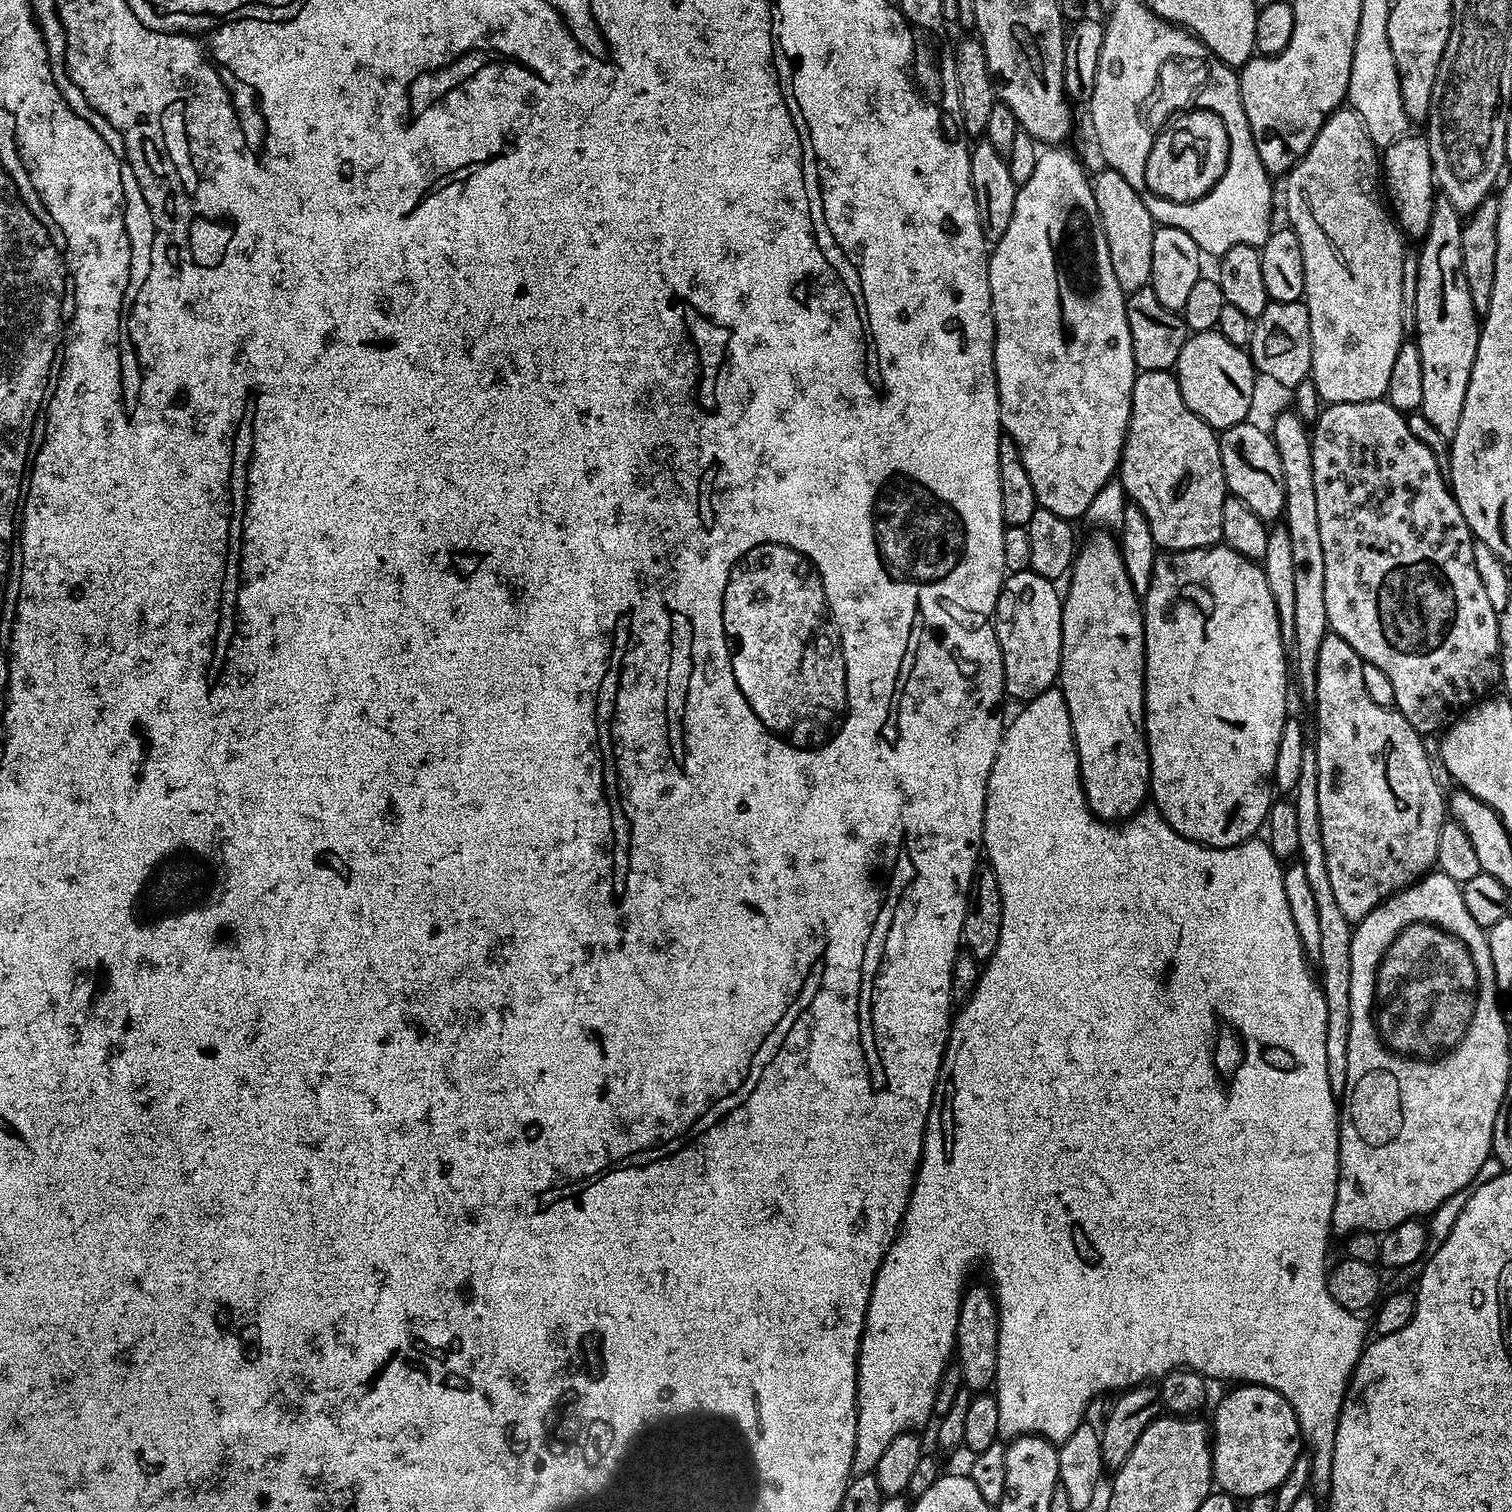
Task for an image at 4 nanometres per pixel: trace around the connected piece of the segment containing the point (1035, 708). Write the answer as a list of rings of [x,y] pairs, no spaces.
[[[1053,686],[1053,687],[1050,687],[1050,688],[1048,688],[1048,689],[1047,689],[1047,690],[1046,690],[1046,691],[1045,691],[1045,692],[1043,692],[1043,693],[1042,693],[1042,694],[1038,694],[1038,695],[1037,695],[1037,696],[1036,696],[1036,697],[1035,697],[1035,698],[1034,698],[1034,699],[1032,699],[1032,700],[1030,700],[1030,701],[1027,701],[1027,703],[1025,703],[1025,704],[1024,704],[1024,705],[1023,705],[1023,707],[1021,707],[1021,708],[1024,708],[1024,709],[1022,709],[1022,710],[1021,710],[1021,712],[1020,712],[1020,713],[1018,713],[1018,714],[1017,714],[1017,716],[1016,716],[1016,717],[1014,717],[1014,718],[1013,718],[1013,720],[1010,720],[1010,723],[1009,723],[1009,724],[1008,724],[1008,725],[1007,725],[1007,727],[1005,727],[1005,730],[1004,730],[1004,736],[1003,736],[1003,738],[1002,738],[1002,739],[1001,739],[1001,740],[1000,740],[1000,745],[999,745],[999,746],[998,746],[998,754],[997,754],[997,755],[996,755],[996,757],[995,757],[995,758],[994,758],[994,766],[993,766],[993,767],[992,767],[992,773],[991,773],[991,774],[990,774],[990,778],[989,778],[989,779],[988,779],[988,789],[987,789],[987,790],[986,790],[986,798],[985,798],[985,799],[984,799],[984,847],[983,847],[983,851],[984,851],[984,852],[985,852],[985,853],[986,853],[986,860],[987,860],[987,863],[988,863],[988,864],[989,864],[989,865],[990,865],[990,866],[991,866],[991,867],[992,867],[992,869],[993,869],[993,870],[994,870],[994,874],[995,874],[995,875],[996,875],[996,877],[997,877],[997,878],[998,878],[998,886],[999,886],[999,887],[1000,887],[1000,893],[1001,893],[1001,894],[1002,894],[1002,922],[1001,922],[1001,923],[1000,923],[1000,933],[999,933],[999,934],[998,934],[998,950],[994,950],[994,954],[993,954],[993,955],[992,955],[992,957],[991,957],[991,958],[990,958],[990,959],[988,959],[988,961],[987,961],[987,962],[986,962],[986,963],[985,963],[985,964],[984,964],[984,965],[983,965],[983,968],[982,968],[982,971],[981,971],[981,973],[980,973],[980,977],[979,977],[979,978],[978,978],[978,980],[977,980],[977,986],[976,986],[976,989],[975,989],[975,990],[973,990],[973,994],[972,994],[972,996],[971,996],[971,997],[969,997],[969,999],[968,999],[968,1000],[967,1000],[967,1001],[965,1001],[965,1002],[964,1002],[964,1003],[963,1003],[963,1004],[962,1004],[962,1007],[961,1007],[961,1008],[960,1008],[960,1009],[959,1009],[959,1011],[957,1011],[957,1012],[956,1012],[956,1013],[955,1013],[955,1016],[954,1016],[954,1019],[953,1019],[953,1021],[952,1021],[952,1023],[951,1023],[951,1025],[950,1025],[950,1031],[949,1031],[949,1034],[948,1034],[948,1044],[947,1044],[947,1045],[946,1045],[946,1047],[945,1047],[945,1048],[944,1048],[944,1060],[943,1060],[943,1061],[942,1061],[942,1062],[941,1062],[941,1063],[940,1063],[940,1073],[939,1073],[939,1074],[938,1074],[938,1078],[937,1078],[937,1079],[936,1079],[936,1093],[934,1093],[934,1094],[933,1094],[933,1096],[932,1096],[932,1109],[931,1109],[931,1110],[930,1110],[930,1114],[929,1114],[929,1115],[928,1115],[928,1126],[927,1126],[927,1128],[925,1128],[925,1130],[924,1130],[924,1155],[923,1155],[923,1156],[921,1156],[921,1158],[920,1158],[920,1166],[919,1166],[919,1168],[917,1168],[917,1169],[916,1169],[916,1184],[915,1184],[915,1185],[914,1185],[914,1186],[913,1186],[913,1187],[912,1187],[912,1193],[911,1193],[911,1194],[910,1194],[910,1198],[909,1198],[909,1199],[908,1199],[908,1209],[907,1209],[907,1210],[906,1210],[906,1211],[904,1211],[904,1221],[903,1221],[903,1222],[902,1222],[902,1223],[900,1223],[900,1230],[899,1230],[899,1232],[897,1232],[897,1233],[896,1233],[896,1241],[894,1241],[894,1243],[893,1243],[893,1244],[892,1244],[892,1245],[891,1245],[891,1246],[890,1246],[890,1250],[889,1250],[889,1251],[888,1251],[888,1253],[887,1253],[887,1254],[886,1254],[886,1258],[885,1258],[885,1259],[884,1259],[884,1261],[883,1261],[883,1262],[882,1262],[882,1266],[881,1266],[881,1267],[880,1267],[880,1269],[879,1269],[879,1270],[878,1270],[878,1274],[877,1274],[877,1275],[876,1275],[876,1281],[875,1281],[875,1282],[874,1282],[874,1286],[873,1286],[873,1287],[872,1287],[872,1293],[871,1293],[871,1294],[870,1294],[870,1302],[869,1302],[869,1303],[868,1303],[868,1313],[867,1313],[867,1314],[866,1314],[866,1318],[865,1318],[865,1319],[864,1319],[864,1333],[863,1333],[863,1334],[862,1334],[862,1338],[861,1338],[861,1339],[860,1339],[860,1359],[859,1359],[859,1360],[857,1360],[857,1361],[856,1361],[856,1411],[857,1411],[857,1413],[856,1413],[856,1448],[857,1448],[857,1449],[858,1449],[858,1450],[859,1450],[859,1452],[860,1452],[860,1473],[862,1473],[862,1472],[872,1472],[872,1471],[873,1471],[873,1469],[875,1469],[875,1467],[876,1467],[876,1463],[877,1463],[877,1462],[878,1462],[878,1458],[882,1458],[882,1454],[886,1454],[886,1446],[890,1446],[890,1442],[891,1442],[891,1441],[892,1441],[892,1440],[893,1440],[893,1439],[894,1439],[894,1438],[898,1438],[898,1436],[899,1436],[899,1435],[900,1435],[900,1434],[902,1434],[902,1433],[903,1433],[903,1432],[910,1432],[910,1431],[913,1431],[913,1430],[920,1430],[920,1427],[922,1427],[922,1426],[923,1426],[923,1424],[924,1424],[924,1423],[926,1423],[926,1422],[927,1422],[927,1420],[928,1420],[928,1419],[930,1419],[930,1420],[932,1420],[932,1419],[933,1419],[933,1416],[934,1416],[934,1415],[933,1415],[933,1412],[934,1412],[934,1410],[935,1410],[935,1398],[936,1398],[936,1391],[937,1391],[937,1390],[938,1390],[938,1388],[939,1388],[939,1382],[940,1382],[940,1378],[941,1378],[941,1376],[942,1376],[942,1374],[943,1374],[943,1372],[944,1372],[944,1369],[945,1369],[945,1368],[947,1368],[947,1367],[948,1367],[948,1366],[949,1366],[949,1364],[950,1364],[950,1361],[951,1361],[951,1360],[952,1360],[952,1359],[953,1359],[953,1356],[954,1356],[954,1349],[955,1349],[955,1347],[956,1347],[956,1331],[957,1331],[957,1330],[958,1330],[958,1314],[959,1314],[959,1313],[960,1313],[960,1300],[961,1300],[961,1299],[962,1299],[962,1298],[963,1298],[963,1297],[964,1297],[964,1293],[965,1293],[965,1291],[966,1291],[966,1283],[965,1283],[965,1284],[964,1284],[964,1279],[966,1279],[966,1278],[967,1278],[967,1276],[968,1276],[968,1271],[970,1271],[970,1270],[971,1270],[971,1268],[972,1268],[972,1267],[974,1267],[974,1266],[975,1266],[975,1264],[976,1264],[976,1263],[978,1263],[978,1262],[979,1262],[979,1260],[988,1260],[988,1272],[989,1272],[989,1274],[990,1274],[990,1275],[992,1275],[992,1281],[990,1281],[990,1284],[991,1284],[991,1287],[992,1287],[992,1288],[993,1288],[993,1289],[994,1289],[994,1295],[995,1295],[995,1297],[996,1297],[996,1299],[997,1299],[997,1301],[998,1301],[998,1307],[999,1307],[999,1309],[1000,1309],[1000,1332],[1001,1332],[1001,1334],[1002,1334],[1002,1335],[1003,1335],[1003,1336],[1004,1336],[1004,1356],[998,1356],[998,1360],[1004,1360],[1004,1376],[1008,1376],[1008,1380],[1004,1380],[1004,1384],[1008,1384],[1008,1388],[1004,1388],[1004,1396],[1008,1396],[1008,1392],[1012,1392],[1012,1396],[1016,1396],[1016,1376],[1028,1376],[1028,1420],[1004,1420],[1004,1424],[1020,1424],[1020,1428],[1024,1428],[1024,1424],[1032,1424],[1032,1408],[1036,1408],[1036,1416],[1040,1416],[1040,1436],[1043,1436],[1043,1437],[1044,1437],[1044,1439],[1046,1439],[1046,1440],[1051,1440],[1051,1441],[1052,1441],[1052,1443],[1053,1443],[1053,1444],[1055,1444],[1055,1445],[1057,1445],[1057,1446],[1059,1446],[1059,1445],[1061,1445],[1061,1444],[1062,1444],[1062,1443],[1063,1443],[1063,1441],[1064,1441],[1064,1440],[1066,1440],[1066,1439],[1068,1439],[1068,1438],[1070,1438],[1070,1434],[1072,1434],[1072,1433],[1074,1433],[1074,1430],[1077,1430],[1077,1429],[1078,1429],[1078,1426],[1079,1426],[1079,1425],[1080,1425],[1080,1424],[1082,1424],[1082,1423],[1085,1423],[1085,1420],[1086,1420],[1086,1417],[1087,1417],[1087,1416],[1084,1416],[1084,1415],[1086,1415],[1086,1414],[1087,1414],[1087,1412],[1088,1412],[1088,1407],[1090,1407],[1090,1406],[1091,1406],[1091,1404],[1092,1404],[1092,1399],[1094,1399],[1094,1398],[1095,1398],[1095,1396],[1100,1396],[1100,1395],[1102,1395],[1102,1394],[1103,1394],[1103,1392],[1112,1392],[1112,1393],[1111,1393],[1111,1394],[1116,1394],[1116,1393],[1119,1393],[1119,1392],[1120,1392],[1120,1391],[1121,1391],[1121,1390],[1123,1390],[1123,1389],[1125,1389],[1125,1388],[1134,1388],[1134,1387],[1136,1387],[1136,1385],[1138,1385],[1138,1384],[1142,1384],[1142,1383],[1145,1383],[1145,1382],[1148,1382],[1148,1381],[1152,1381],[1152,1382],[1156,1382],[1156,1381],[1159,1381],[1159,1380],[1160,1380],[1160,1379],[1161,1379],[1161,1377],[1163,1377],[1163,1376],[1165,1376],[1165,1375],[1167,1375],[1167,1373],[1168,1373],[1168,1372],[1170,1372],[1170,1371],[1174,1371],[1174,1370],[1176,1370],[1176,1369],[1188,1369],[1188,1370],[1190,1370],[1190,1371],[1192,1371],[1192,1372],[1198,1372],[1198,1373],[1200,1373],[1200,1374],[1201,1374],[1201,1375],[1202,1375],[1202,1376],[1203,1376],[1203,1377],[1205,1377],[1205,1378],[1211,1378],[1211,1379],[1212,1379],[1212,1380],[1213,1380],[1213,1378],[1214,1378],[1214,1379],[1216,1379],[1216,1380],[1236,1380],[1236,1381],[1232,1381],[1232,1382],[1243,1382],[1243,1383],[1245,1383],[1245,1384],[1261,1384],[1261,1385],[1262,1385],[1262,1386],[1266,1386],[1266,1387],[1267,1387],[1267,1388],[1269,1388],[1269,1389],[1270,1389],[1270,1390],[1274,1390],[1274,1391],[1275,1391],[1275,1392],[1277,1392],[1277,1393],[1278,1393],[1278,1394],[1282,1394],[1282,1398],[1286,1398],[1286,1402],[1290,1402],[1290,1406],[1291,1406],[1291,1407],[1292,1407],[1292,1409],[1293,1409],[1293,1410],[1294,1410],[1294,1414],[1295,1414],[1295,1415],[1296,1415],[1296,1417],[1297,1417],[1297,1418],[1298,1418],[1298,1426],[1299,1426],[1299,1427],[1300,1427],[1300,1439],[1301,1439],[1301,1441],[1302,1441],[1302,1444],[1303,1444],[1303,1447],[1304,1447],[1304,1448],[1305,1448],[1305,1449],[1306,1449],[1306,1452],[1307,1452],[1307,1455],[1308,1455],[1308,1456],[1309,1456],[1309,1457],[1310,1457],[1310,1459],[1311,1459],[1311,1462],[1312,1462],[1312,1465],[1311,1465],[1311,1466],[1310,1466],[1310,1478],[1309,1478],[1309,1479],[1308,1479],[1308,1485],[1309,1485],[1309,1487],[1310,1487],[1310,1492],[1311,1492],[1311,1495],[1313,1495],[1313,1496],[1315,1496],[1315,1497],[1316,1497],[1316,1499],[1317,1499],[1317,1500],[1319,1500],[1319,1501],[1321,1501],[1321,1502],[1324,1502],[1324,1501],[1327,1501],[1327,1499],[1328,1499],[1328,1497],[1329,1497],[1329,1495],[1330,1495],[1330,1493],[1331,1493],[1331,1491],[1332,1491],[1332,1475],[1333,1475],[1333,1474],[1334,1474],[1334,1458],[1333,1458],[1333,1457],[1332,1457],[1332,1455],[1333,1455],[1333,1454],[1334,1454],[1334,1438],[1335,1438],[1335,1437],[1336,1437],[1336,1431],[1337,1431],[1337,1430],[1338,1430],[1338,1420],[1339,1420],[1339,1418],[1340,1418],[1340,1408],[1341,1408],[1341,1406],[1342,1406],[1342,1405],[1343,1405],[1343,1404],[1344,1404],[1344,1394],[1345,1394],[1345,1392],[1347,1392],[1347,1391],[1348,1391],[1348,1381],[1349,1381],[1349,1380],[1351,1380],[1351,1378],[1352,1378],[1352,1372],[1353,1372],[1353,1370],[1354,1370],[1354,1369],[1356,1369],[1356,1363],[1357,1363],[1357,1362],[1359,1362],[1359,1361],[1360,1361],[1360,1355],[1362,1355],[1362,1353],[1363,1353],[1363,1352],[1364,1352],[1364,1350],[1365,1350],[1365,1347],[1366,1347],[1366,1339],[1365,1339],[1365,1340],[1364,1340],[1364,1324],[1363,1324],[1363,1322],[1362,1322],[1362,1321],[1360,1321],[1360,1320],[1363,1320],[1363,1319],[1361,1319],[1361,1317],[1360,1317],[1360,1316],[1359,1316],[1359,1315],[1357,1315],[1357,1313],[1354,1313],[1354,1312],[1351,1312],[1351,1311],[1350,1311],[1350,1310],[1346,1310],[1346,1309],[1345,1309],[1345,1308],[1343,1308],[1343,1307],[1342,1307],[1342,1306],[1338,1306],[1338,1302],[1334,1302],[1334,1298],[1330,1298],[1330,1294],[1329,1294],[1329,1293],[1328,1293],[1328,1277],[1327,1277],[1327,1275],[1326,1275],[1326,1263],[1325,1263],[1325,1264],[1324,1264],[1324,1235],[1326,1235],[1326,1234],[1327,1234],[1327,1235],[1329,1235],[1329,1232],[1330,1232],[1330,1229],[1331,1229],[1331,1226],[1332,1226],[1332,1211],[1333,1211],[1333,1210],[1334,1210],[1334,1202],[1335,1202],[1335,1201],[1336,1201],[1336,1187],[1337,1187],[1337,1186],[1338,1186],[1338,1178],[1339,1178],[1339,1177],[1340,1177],[1340,1118],[1339,1118],[1339,1115],[1338,1115],[1338,1100],[1337,1100],[1337,1099],[1336,1099],[1336,1098],[1335,1098],[1335,1097],[1333,1097],[1333,1096],[1332,1096],[1332,1094],[1331,1094],[1331,1090],[1330,1090],[1330,1084],[1329,1084],[1329,1082],[1327,1082],[1327,1068],[1326,1068],[1326,1034],[1327,1034],[1327,1010],[1326,1010],[1326,998],[1325,998],[1325,997],[1324,997],[1324,996],[1323,996],[1323,990],[1322,990],[1322,988],[1321,988],[1321,985],[1320,985],[1320,984],[1319,984],[1319,983],[1318,983],[1318,980],[1317,980],[1317,977],[1316,977],[1316,976],[1315,976],[1315,975],[1314,975],[1314,972],[1313,972],[1313,976],[1314,976],[1314,977],[1312,977],[1312,972],[1311,972],[1311,970],[1310,970],[1310,969],[1308,969],[1308,967],[1310,967],[1310,961],[1309,961],[1309,959],[1308,959],[1308,957],[1307,957],[1307,956],[1305,956],[1305,954],[1304,954],[1304,947],[1303,947],[1303,946],[1302,946],[1302,942],[1301,942],[1301,941],[1300,941],[1300,939],[1299,939],[1299,938],[1298,938],[1298,930],[1294,930],[1294,918],[1290,918],[1290,906],[1286,906],[1286,890],[1285,890],[1285,889],[1284,889],[1284,868],[1283,868],[1283,867],[1282,867],[1282,864],[1281,864],[1281,861],[1279,861],[1279,860],[1277,860],[1277,859],[1276,859],[1276,856],[1275,856],[1275,855],[1274,855],[1274,853],[1272,853],[1272,848],[1271,848],[1271,846],[1270,846],[1270,845],[1269,845],[1269,844],[1267,844],[1267,842],[1265,842],[1265,841],[1264,841],[1264,840],[1263,840],[1263,839],[1260,839],[1260,838],[1253,838],[1253,839],[1250,839],[1250,840],[1245,840],[1245,841],[1244,841],[1244,843],[1242,843],[1242,844],[1235,844],[1235,846],[1233,846],[1233,848],[1209,848],[1209,847],[1207,847],[1207,846],[1205,846],[1205,845],[1202,845],[1202,844],[1198,844],[1198,843],[1196,843],[1196,841],[1194,841],[1194,840],[1188,840],[1188,839],[1186,839],[1186,837],[1184,837],[1184,836],[1183,836],[1183,835],[1182,835],[1182,834],[1178,834],[1178,833],[1177,833],[1177,832],[1175,832],[1175,830],[1174,830],[1174,829],[1173,829],[1173,828],[1172,828],[1172,827],[1170,827],[1170,825],[1169,825],[1169,824],[1167,824],[1167,823],[1166,823],[1166,822],[1165,822],[1165,820],[1164,820],[1164,817],[1163,817],[1163,816],[1161,816],[1161,815],[1160,815],[1160,813],[1159,813],[1159,811],[1157,811],[1157,809],[1156,809],[1156,808],[1155,808],[1155,807],[1152,807],[1152,806],[1148,806],[1148,807],[1145,807],[1145,808],[1144,808],[1144,809],[1143,809],[1143,810],[1141,810],[1141,811],[1139,811],[1139,812],[1137,812],[1137,813],[1136,813],[1136,815],[1135,815],[1135,816],[1133,816],[1133,817],[1131,817],[1131,820],[1130,820],[1130,822],[1124,822],[1124,823],[1121,823],[1121,824],[1120,824],[1120,825],[1119,825],[1119,826],[1117,826],[1117,825],[1116,825],[1116,824],[1115,824],[1115,823],[1112,823],[1112,822],[1105,822],[1105,821],[1103,821],[1103,820],[1100,820],[1100,819],[1099,819],[1099,818],[1097,818],[1097,816],[1096,816],[1096,815],[1094,815],[1094,814],[1093,814],[1093,813],[1092,813],[1092,812],[1091,812],[1091,811],[1090,811],[1090,809],[1088,809],[1088,799],[1086,799],[1086,797],[1085,797],[1085,796],[1084,796],[1084,789],[1083,789],[1083,788],[1081,788],[1081,787],[1080,787],[1080,763],[1079,763],[1079,762],[1078,762],[1078,754],[1077,754],[1077,753],[1076,753],[1076,743],[1075,743],[1075,742],[1074,742],[1074,734],[1073,734],[1073,733],[1072,733],[1072,723],[1071,723],[1071,722],[1070,722],[1070,714],[1069,714],[1069,713],[1068,713],[1068,707],[1067,707],[1067,706],[1066,706],[1066,698],[1065,698],[1065,697],[1064,697],[1064,695],[1063,695],[1063,694],[1062,694],[1062,690],[1061,690],[1061,689],[1060,689],[1060,687],[1058,687],[1058,686]]]

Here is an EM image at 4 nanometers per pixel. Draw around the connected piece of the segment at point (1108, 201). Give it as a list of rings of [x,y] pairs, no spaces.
[[[1101,167],[1101,172],[1094,176],[1092,189],[1094,190],[1094,202],[1098,202],[1098,214],[1102,218],[1102,226],[1106,234],[1106,246],[1110,246],[1110,262],[1114,266],[1114,278],[1118,278],[1120,288],[1124,293],[1137,292],[1140,288],[1149,287],[1152,278],[1152,255],[1154,254],[1154,234],[1158,227],[1152,219],[1150,210],[1146,210],[1146,202],[1142,202],[1138,190],[1122,178],[1112,168]]]

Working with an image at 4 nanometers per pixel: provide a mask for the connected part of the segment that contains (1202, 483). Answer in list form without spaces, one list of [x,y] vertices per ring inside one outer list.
[[[1171,371],[1140,372],[1134,382],[1132,409],[1124,449],[1118,465],[1118,479],[1127,499],[1142,510],[1153,531],[1157,549],[1185,552],[1210,548],[1222,540],[1222,502],[1226,495],[1220,441],[1217,433],[1198,414],[1186,406],[1180,387]]]

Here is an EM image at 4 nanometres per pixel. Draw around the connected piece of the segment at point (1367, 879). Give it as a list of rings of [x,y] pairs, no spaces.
[[[1335,634],[1322,638],[1322,647],[1318,649],[1316,703],[1314,705],[1314,711],[1316,711],[1314,743],[1318,770],[1318,814],[1321,816],[1322,846],[1325,847],[1326,869],[1329,870],[1331,889],[1334,890],[1335,901],[1338,902],[1339,909],[1342,910],[1342,914],[1346,916],[1352,926],[1364,920],[1366,914],[1374,911],[1383,900],[1388,899],[1395,892],[1409,888],[1417,880],[1421,880],[1423,876],[1427,876],[1429,872],[1433,871],[1438,854],[1438,830],[1442,830],[1446,819],[1446,796],[1438,786],[1438,782],[1434,782],[1434,774],[1430,774],[1430,762],[1426,758],[1421,733],[1416,732],[1414,726],[1410,726],[1410,722],[1406,722],[1406,718],[1397,712],[1395,707],[1378,706],[1378,702],[1371,700],[1370,694],[1366,694],[1366,685],[1362,683],[1363,665],[1364,661],[1354,650],[1354,646],[1350,646],[1350,642],[1346,642],[1346,638]]]

